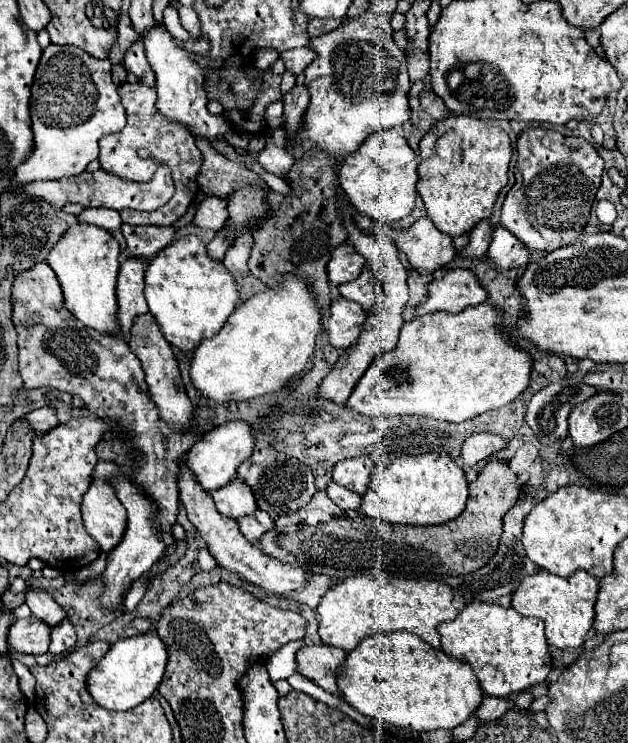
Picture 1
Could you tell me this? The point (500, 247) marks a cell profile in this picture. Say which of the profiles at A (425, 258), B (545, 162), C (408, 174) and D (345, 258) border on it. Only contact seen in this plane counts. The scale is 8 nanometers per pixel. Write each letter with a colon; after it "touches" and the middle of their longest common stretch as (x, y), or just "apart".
A: apart
B: touches (517, 238)
C: apart
D: apart

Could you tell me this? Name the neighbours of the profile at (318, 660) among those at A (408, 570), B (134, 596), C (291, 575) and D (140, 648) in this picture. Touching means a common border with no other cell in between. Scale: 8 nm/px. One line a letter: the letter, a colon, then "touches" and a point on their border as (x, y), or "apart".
A: apart
B: apart
C: apart
D: apart

